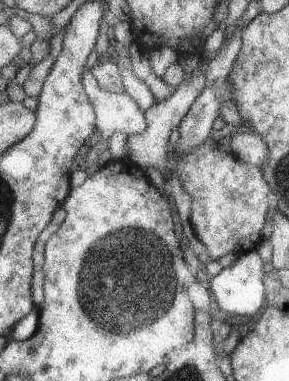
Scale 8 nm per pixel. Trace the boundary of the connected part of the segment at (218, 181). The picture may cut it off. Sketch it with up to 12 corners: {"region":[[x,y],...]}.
{"region":[[174,148],[194,233],[217,260],[261,245],[261,167]]}

